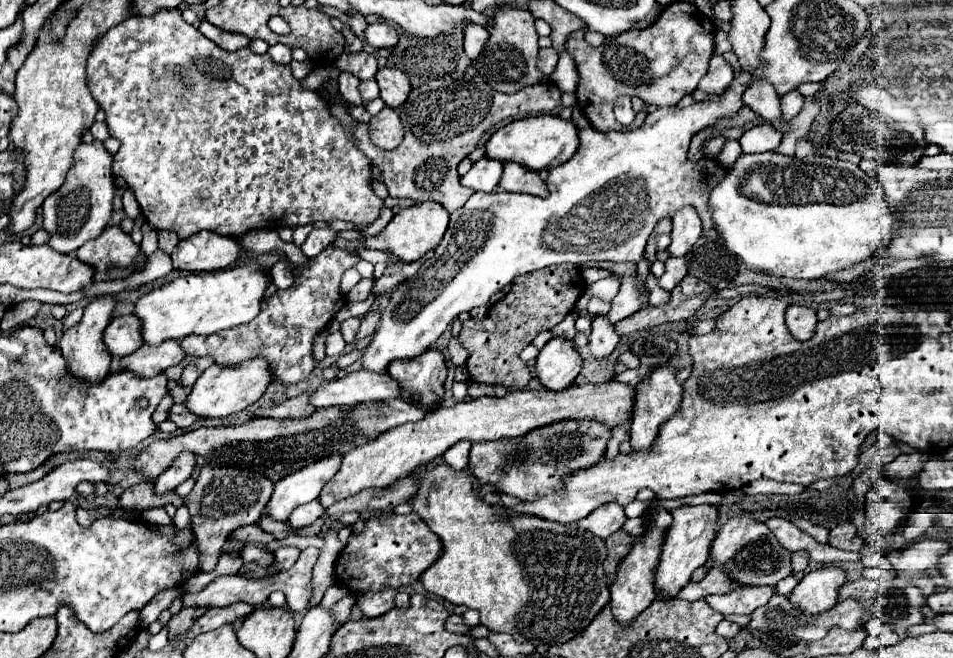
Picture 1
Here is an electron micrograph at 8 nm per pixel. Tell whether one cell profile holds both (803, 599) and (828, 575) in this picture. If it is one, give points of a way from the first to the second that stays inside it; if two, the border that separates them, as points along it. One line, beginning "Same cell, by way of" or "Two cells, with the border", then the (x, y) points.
Same cell, by way of (809, 585)

